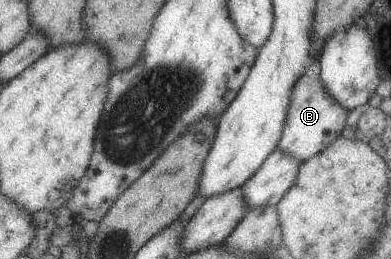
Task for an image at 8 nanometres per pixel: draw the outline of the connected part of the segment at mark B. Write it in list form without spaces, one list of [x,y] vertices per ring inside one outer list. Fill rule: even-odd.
[[[314,61],[306,73],[298,79],[292,97],[288,103],[288,113],[282,129],[282,137],[278,141],[278,151],[288,153],[288,157],[294,157],[296,161],[304,162],[314,155],[322,153],[328,145],[336,141],[336,137],[342,134],[342,129],[346,127],[349,111],[342,105],[338,105],[324,89],[320,81],[321,66],[319,61]]]

